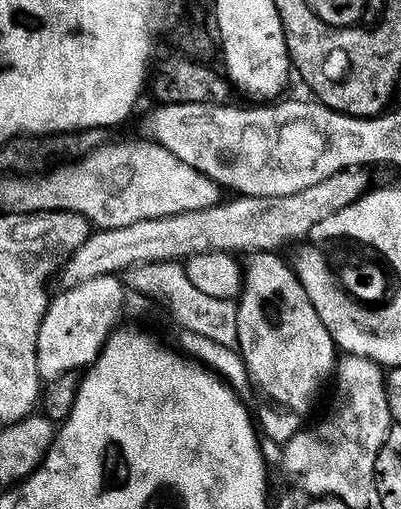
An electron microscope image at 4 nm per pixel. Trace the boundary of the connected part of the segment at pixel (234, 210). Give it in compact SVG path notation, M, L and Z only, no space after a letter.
M363 166L346 168L337 174L329 174L329 178L321 178L321 182L313 186L305 186L305 190L297 190L297 194L236 195L231 198L235 200L224 199L212 208L171 212L163 217L132 222L116 229L100 228L92 231L87 241L61 265L58 287L72 288L81 282L89 282L89 278L113 276L137 264L156 264L167 260L183 262L200 252L250 254L279 250L282 244L290 240L307 235L310 237L317 222L325 222L329 214L337 214L337 210L362 198L373 184L367 172L370 171Z

